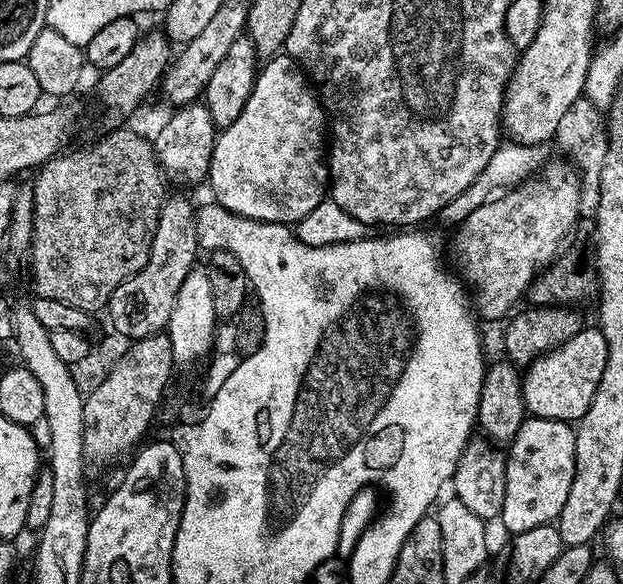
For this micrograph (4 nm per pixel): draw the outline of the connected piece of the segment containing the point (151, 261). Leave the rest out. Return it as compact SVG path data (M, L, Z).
M169 197L158 216L158 228L154 232L154 244L146 264L137 274L118 284L108 298L106 310L113 317L114 328L131 340L161 333L170 320L182 280L186 280L188 273L197 265L196 254L198 243L194 205L188 198Z

